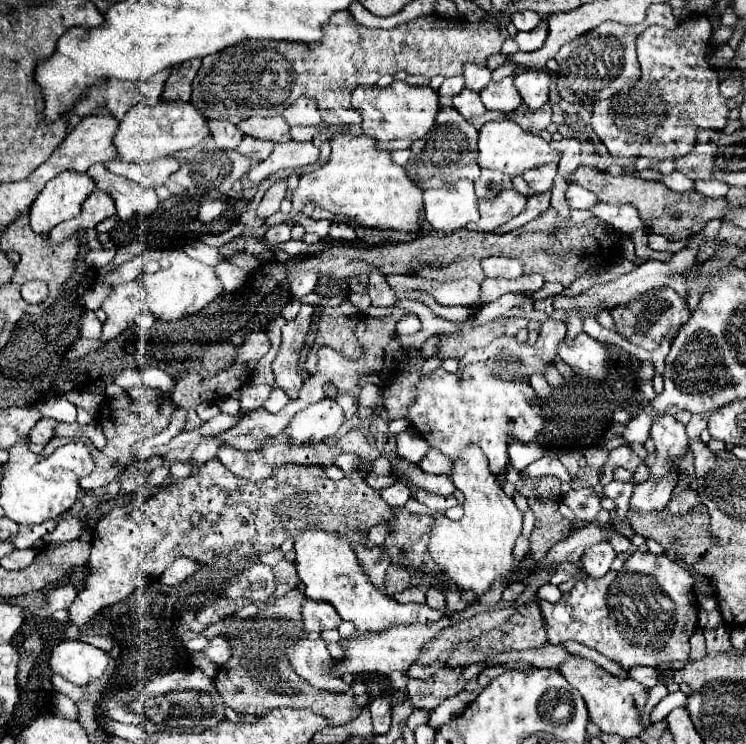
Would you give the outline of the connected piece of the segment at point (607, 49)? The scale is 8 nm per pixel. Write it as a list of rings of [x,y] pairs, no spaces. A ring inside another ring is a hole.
[[[654,4],[648,8],[646,20],[638,26],[636,32],[630,30],[630,26],[616,24],[616,22],[604,22],[592,32],[586,32],[568,44],[560,48],[556,54],[558,62],[558,90],[560,96],[568,102],[578,102],[578,104],[592,104],[604,94],[614,94],[620,90],[624,84],[630,84],[632,80],[638,78],[638,60],[636,60],[636,38],[638,32],[644,30],[646,26],[660,24],[664,28],[674,28],[678,20],[672,14],[672,8],[668,4]]]

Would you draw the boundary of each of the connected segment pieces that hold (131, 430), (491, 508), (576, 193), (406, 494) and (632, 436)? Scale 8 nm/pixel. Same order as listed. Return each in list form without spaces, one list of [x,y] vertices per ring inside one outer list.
[[[162,394],[158,396],[156,400],[152,402],[146,402],[146,404],[140,404],[136,398],[132,396],[124,396],[124,398],[112,398],[110,402],[106,402],[102,408],[100,408],[100,414],[102,418],[118,418],[118,420],[102,420],[102,430],[104,430],[104,436],[106,436],[106,445],[103,449],[98,450],[96,447],[91,446],[90,451],[94,462],[94,472],[92,474],[83,477],[79,481],[79,485],[84,490],[96,490],[100,486],[106,486],[119,475],[124,468],[133,462],[134,448],[138,442],[146,440],[148,436],[152,436],[154,432],[160,432],[164,426],[168,426],[168,420],[164,420],[166,416],[160,416],[162,418],[162,424],[156,422],[156,414],[174,414],[174,404],[170,404],[172,398],[170,394]]]
[[[466,446],[462,450],[462,456],[454,460],[452,472],[448,476],[464,494],[464,516],[456,522],[440,514],[434,516],[428,552],[438,564],[442,578],[452,580],[460,590],[470,590],[476,596],[482,596],[494,586],[494,582],[506,580],[514,574],[512,550],[522,530],[522,512],[516,508],[514,500],[504,494],[504,490],[496,482],[496,476],[488,468],[486,456],[482,454],[482,450],[478,450],[478,446]]]
[[[570,184],[566,190],[566,202],[570,208],[578,208],[578,210],[588,210],[592,206],[596,206],[600,200],[590,194],[590,190],[578,186],[578,184]]]
[[[396,482],[396,484],[380,490],[380,496],[390,506],[404,506],[408,502],[408,498],[412,498],[412,490],[406,482]]]
[[[638,414],[634,416],[628,424],[626,424],[626,432],[624,432],[624,438],[626,438],[626,444],[634,444],[634,442],[646,442],[650,436],[650,416],[646,414]]]

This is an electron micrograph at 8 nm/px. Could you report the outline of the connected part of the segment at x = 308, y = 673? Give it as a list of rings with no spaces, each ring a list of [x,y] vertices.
[[[322,638],[298,640],[288,650],[288,662],[298,676],[308,680],[318,690],[326,690],[326,692],[348,692],[350,690],[350,686],[342,682],[342,678],[334,678],[332,674],[326,674],[326,670],[330,668],[332,656]]]

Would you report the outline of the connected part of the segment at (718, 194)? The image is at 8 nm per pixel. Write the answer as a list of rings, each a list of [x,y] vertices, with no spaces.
[[[696,180],[696,190],[710,198],[724,198],[728,192],[728,184],[720,180]]]

